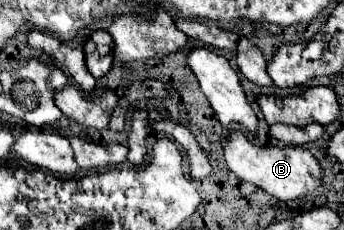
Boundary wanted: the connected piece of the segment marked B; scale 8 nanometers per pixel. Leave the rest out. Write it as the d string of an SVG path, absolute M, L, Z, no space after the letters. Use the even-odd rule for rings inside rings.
M239 130L229 132L229 136L225 140L221 140L223 146L223 156L225 162L229 166L229 170L233 174L237 174L241 180L251 182L259 188L263 188L267 194L275 196L277 200L289 202L295 198L301 198L309 192L313 192L319 186L321 180L321 166L317 164L317 160L311 156L309 150L301 148L301 146L257 146L253 142L247 140L247 136Z

